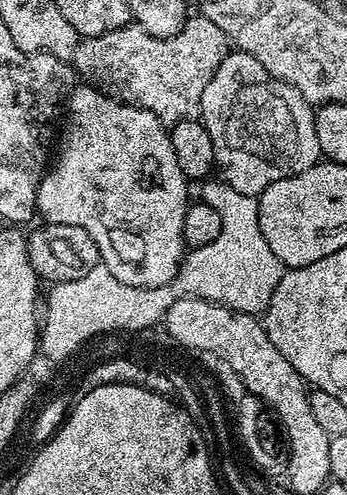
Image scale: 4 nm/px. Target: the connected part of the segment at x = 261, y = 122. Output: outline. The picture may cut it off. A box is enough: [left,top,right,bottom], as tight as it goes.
[199,52,321,196]

